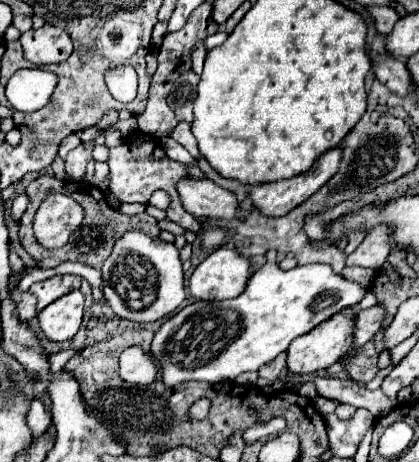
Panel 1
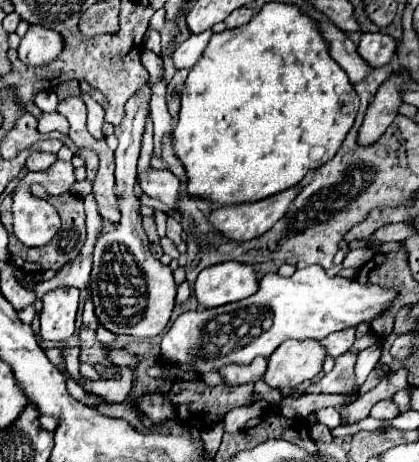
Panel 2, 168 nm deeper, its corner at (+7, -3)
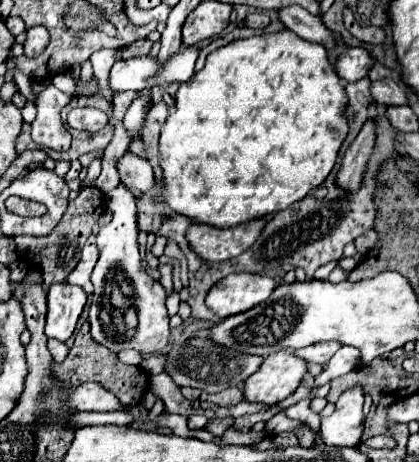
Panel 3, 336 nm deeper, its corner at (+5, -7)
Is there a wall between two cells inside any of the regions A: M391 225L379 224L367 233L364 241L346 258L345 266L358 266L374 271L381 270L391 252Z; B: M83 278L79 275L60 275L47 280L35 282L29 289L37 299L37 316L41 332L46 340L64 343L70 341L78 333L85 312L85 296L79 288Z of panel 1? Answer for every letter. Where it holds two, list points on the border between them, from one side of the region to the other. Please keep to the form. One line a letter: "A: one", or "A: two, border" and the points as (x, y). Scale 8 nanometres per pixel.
A: one
B: two, border (78, 289), (72, 289), (54, 299), (37, 313)

